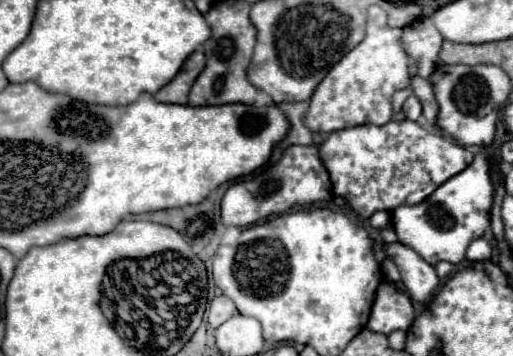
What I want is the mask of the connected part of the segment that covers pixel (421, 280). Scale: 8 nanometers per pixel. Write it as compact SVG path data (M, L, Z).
M398 241L384 243L384 253L386 253L386 257L390 257L396 263L396 267L402 275L402 283L406 285L410 297L418 303L426 303L434 295L434 289L440 285L440 279L438 279L434 267L428 265L410 247L406 247Z

